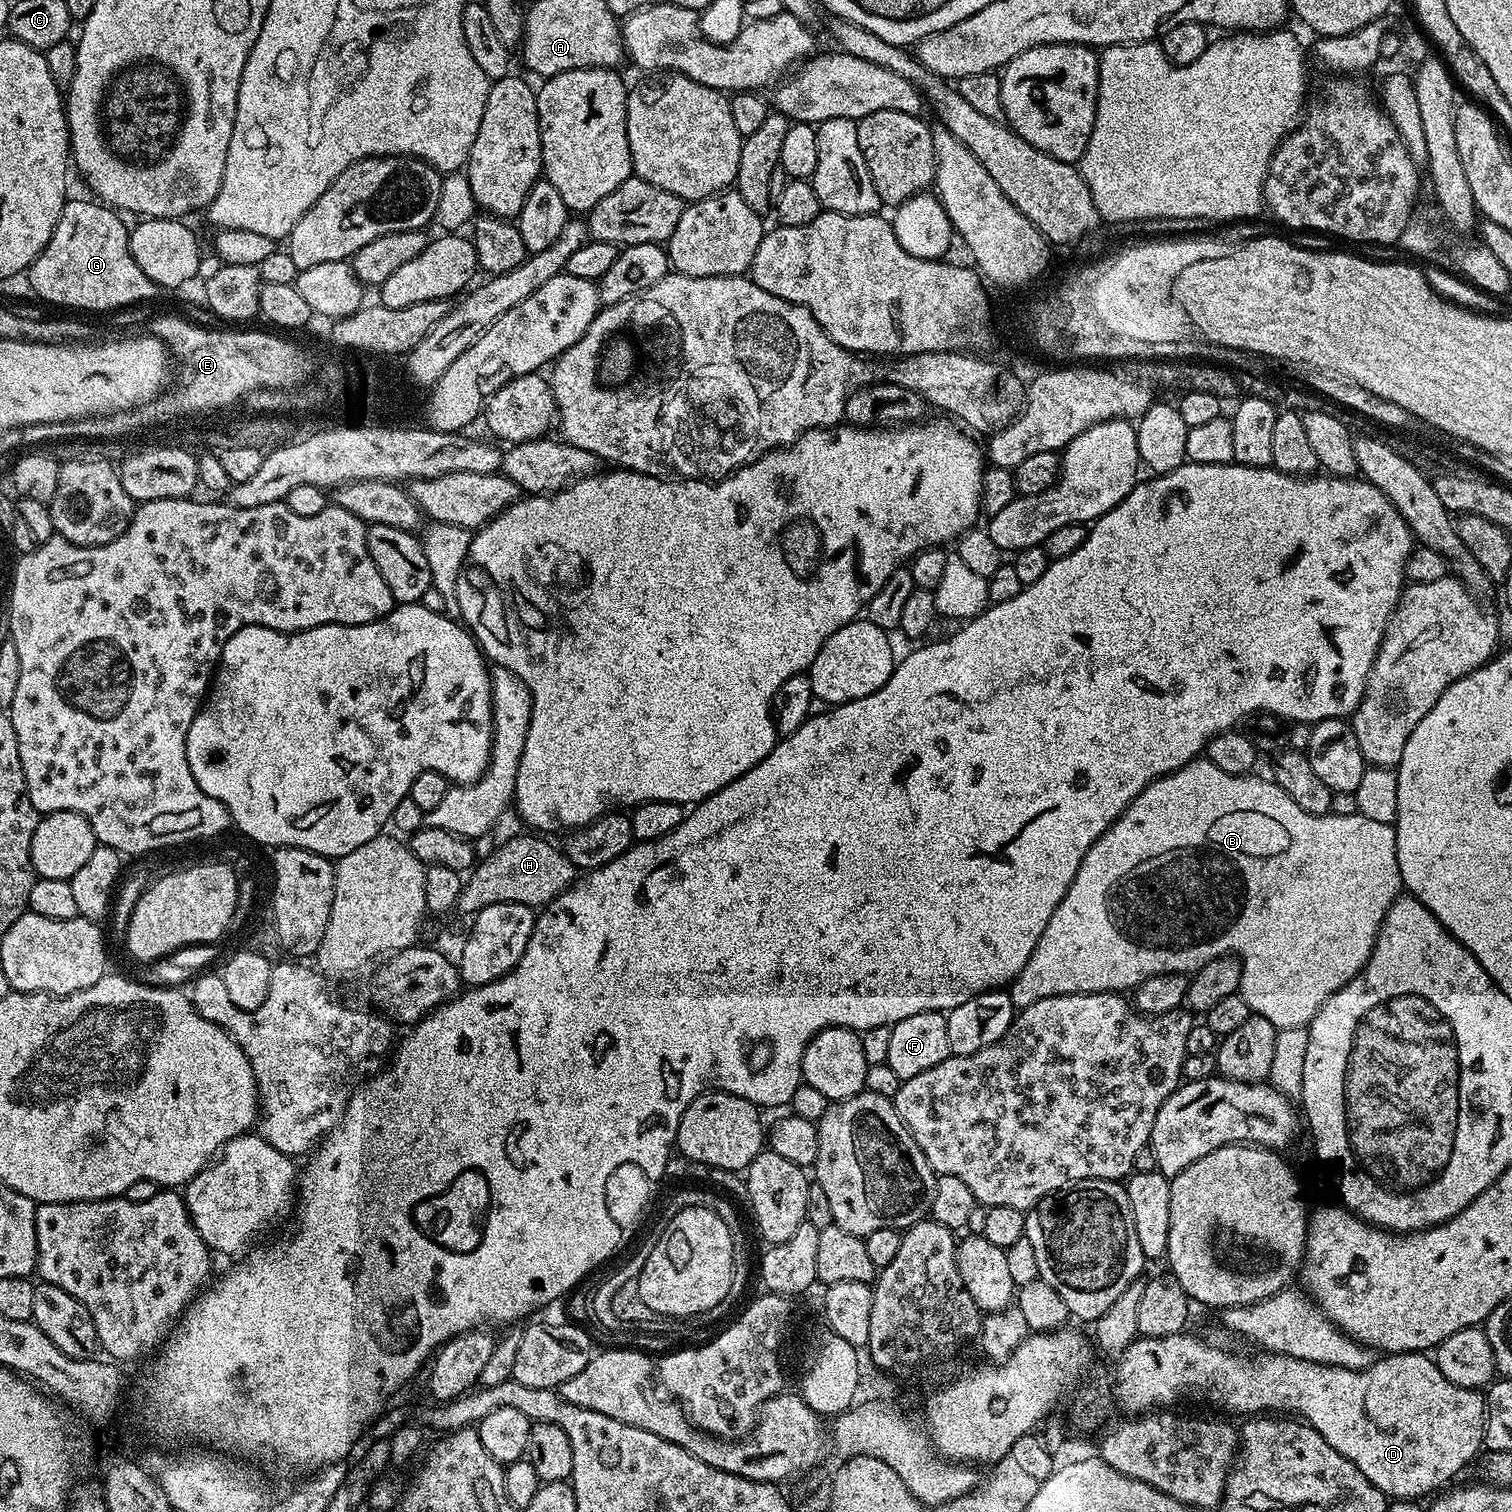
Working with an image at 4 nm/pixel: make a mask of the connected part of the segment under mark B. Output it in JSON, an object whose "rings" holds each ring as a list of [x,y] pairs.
{"rings":[[[1197,758],[1170,774],[1159,776],[1144,787],[1138,798],[1130,802],[1126,811],[1096,839],[1094,846],[1086,850],[1086,858],[1082,858],[1078,874],[1074,874],[1074,882],[1070,882],[1070,890],[1066,890],[1066,898],[1062,898],[1062,902],[1058,902],[1058,910],[1050,914],[1050,922],[1046,922],[1046,930],[1042,930],[1042,938],[1038,938],[1038,946],[1034,946],[1034,954],[1030,954],[1030,962],[1026,962],[1026,966],[1010,985],[1013,1009],[1025,1008],[1042,998],[1075,992],[1122,994],[1126,992],[1126,988],[1135,989],[1146,978],[1154,978],[1154,974],[1191,974],[1206,966],[1206,962],[1214,962],[1214,958],[1235,954],[1240,957],[1242,981],[1252,980],[1250,1008],[1255,1015],[1266,1018],[1266,1022],[1270,1022],[1278,1030],[1302,1028],[1311,1024],[1320,1007],[1366,966],[1376,945],[1384,915],[1388,913],[1388,907],[1395,902],[1396,897],[1401,895],[1396,829],[1386,822],[1373,822],[1359,814],[1306,814],[1306,810],[1301,810],[1295,804],[1294,798],[1286,794],[1286,790],[1277,786],[1275,779],[1263,780],[1254,775],[1226,773],[1207,758]]]}

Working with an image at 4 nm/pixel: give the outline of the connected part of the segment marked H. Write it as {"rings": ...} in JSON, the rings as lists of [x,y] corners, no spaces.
{"rings":[[[522,834],[518,838],[510,838],[510,842],[506,842],[506,846],[500,846],[498,850],[494,850],[494,854],[483,857],[467,873],[466,879],[461,886],[461,894],[455,905],[456,912],[475,914],[495,904],[522,904],[526,908],[540,910],[554,898],[558,898],[558,894],[562,894],[567,888],[572,887],[577,879],[578,870],[572,865],[570,858],[566,858],[566,854],[557,845],[555,848],[548,841],[551,839],[540,834],[532,834],[536,836],[528,835]]]}

